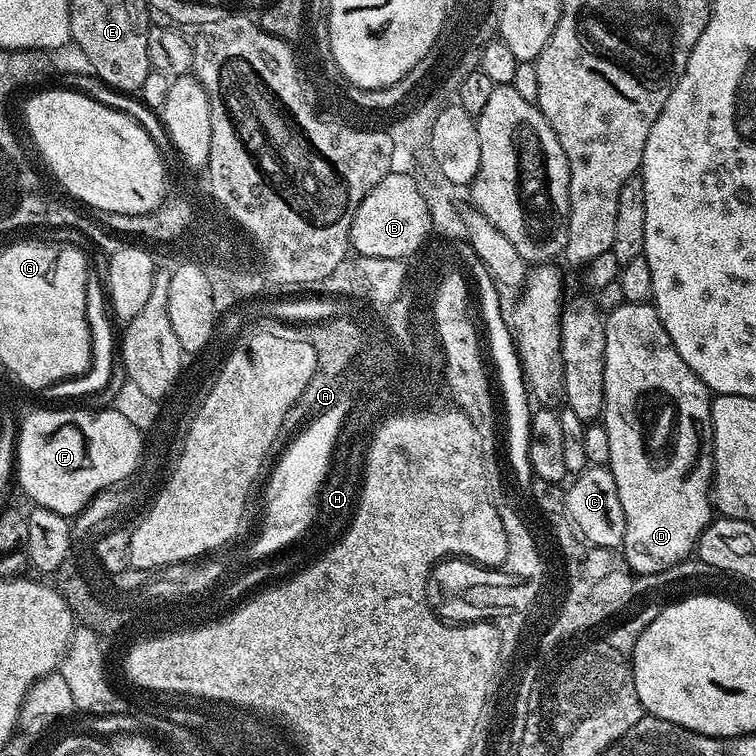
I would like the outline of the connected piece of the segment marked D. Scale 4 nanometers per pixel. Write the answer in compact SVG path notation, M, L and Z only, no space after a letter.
M651 303L647 304L622 304L613 312L607 313L604 329L606 330L606 374L604 375L604 414L602 423L606 430L606 435L610 437L610 458L606 467L614 474L614 486L618 486L618 502L622 502L622 510L626 518L626 534L622 545L623 561L632 568L632 571L639 575L650 575L655 572L666 571L670 567L678 563L682 563L689 559L697 551L700 535L706 530L706 526L712 523L714 519L714 501L712 498L712 398L713 393L708 391L708 387L702 382L702 378L698 378L698 374L694 374L694 370L690 370L690 366L686 366L686 362L682 362L682 354L678 354L678 350L674 350L674 342L670 342L670 334L666 334L666 326L662 326L662 322L658 318L655 307Z

